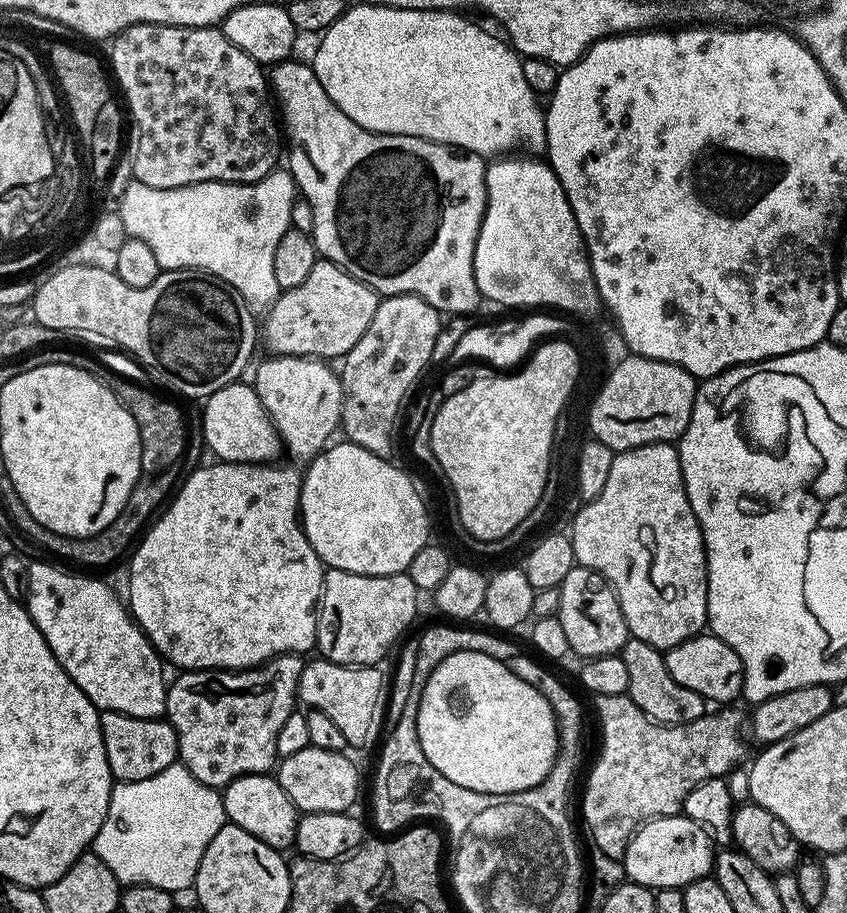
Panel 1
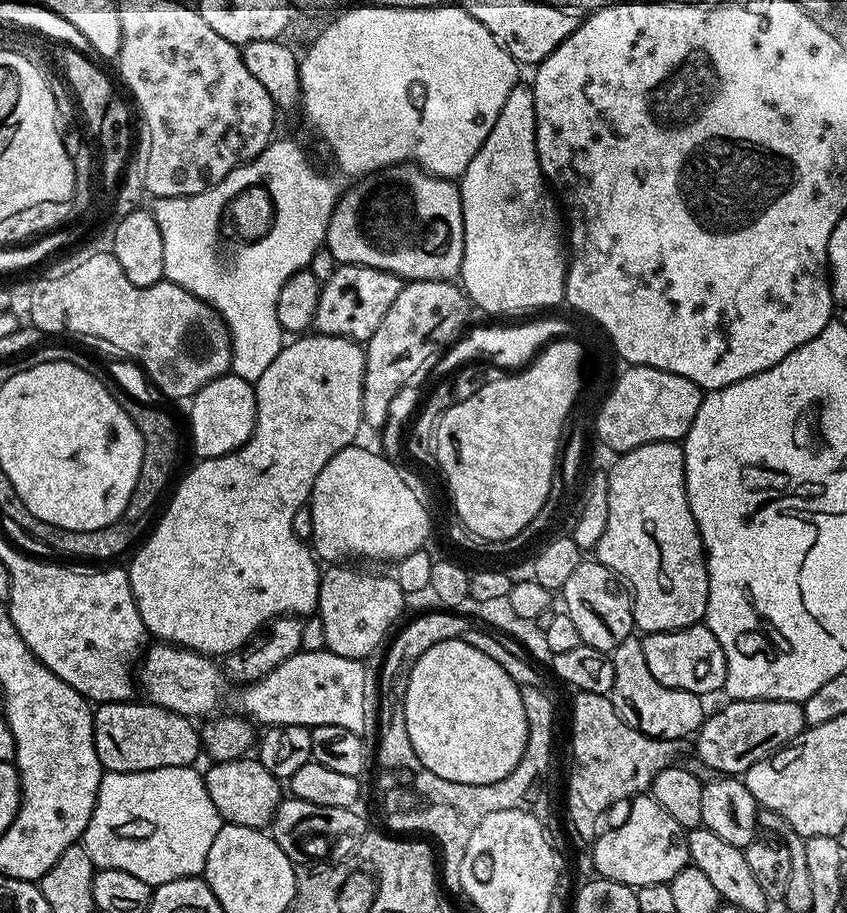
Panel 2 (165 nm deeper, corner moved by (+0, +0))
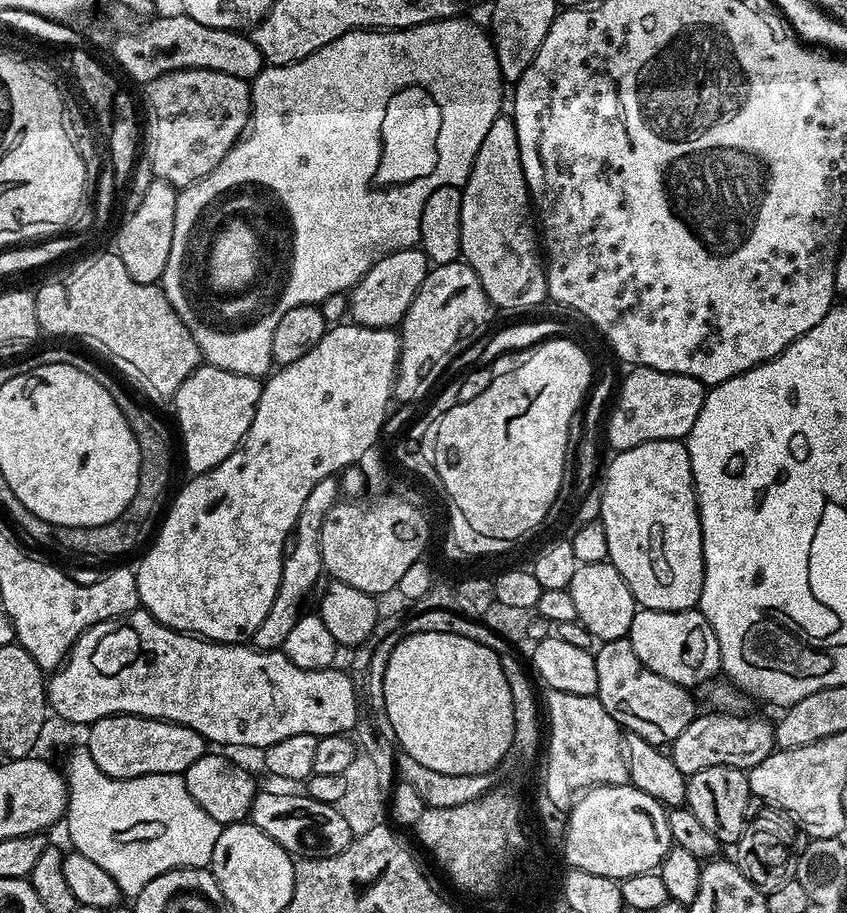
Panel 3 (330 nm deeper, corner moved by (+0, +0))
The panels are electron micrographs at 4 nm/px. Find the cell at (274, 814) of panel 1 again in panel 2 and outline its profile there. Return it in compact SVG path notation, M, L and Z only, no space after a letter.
M256 758L222 760L211 767L209 772L203 773L204 785L214 806L218 806L221 821L247 828L267 829L282 799L281 781L272 777L270 770L266 770L266 766L262 766Z

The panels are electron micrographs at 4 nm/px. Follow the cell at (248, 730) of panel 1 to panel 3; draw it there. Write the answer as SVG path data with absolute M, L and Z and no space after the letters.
M336 478L318 482L318 486L314 486L314 490L310 490L310 494L306 498L306 506L302 506L302 510L296 519L294 535L291 537L290 547L284 557L278 594L270 606L266 618L262 618L262 626L258 626L258 630L254 630L250 641L251 647L261 650L280 650L286 642L286 638L289 637L290 630L298 622L302 615L300 603L306 598L309 599L318 576L325 572L322 562L322 550L319 549L322 522L326 518L327 512L338 501L341 492L341 481Z

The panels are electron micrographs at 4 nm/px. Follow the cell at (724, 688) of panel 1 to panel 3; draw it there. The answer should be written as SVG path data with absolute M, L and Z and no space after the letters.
M640 608L634 614L634 622L630 622L630 630L626 637L630 646L634 646L634 654L642 658L644 665L654 674L662 674L662 678L670 678L670 682L678 682L683 688L695 689L695 684L704 684L715 672L721 671L718 638L706 622L706 618L696 608L687 608L677 612L659 612L653 608Z

